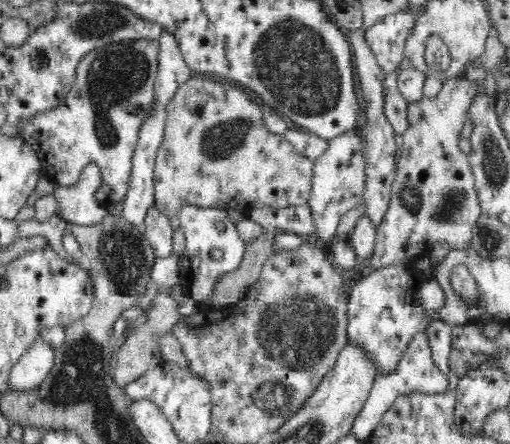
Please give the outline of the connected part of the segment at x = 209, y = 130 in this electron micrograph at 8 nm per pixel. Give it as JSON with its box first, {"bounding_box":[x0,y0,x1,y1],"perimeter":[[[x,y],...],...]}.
{"bounding_box":[154,76,315,218],"perimeter":[[[195,76],[169,98],[164,111],[165,130],[156,156],[154,197],[169,218],[178,218],[181,210],[191,206],[247,212],[257,206],[296,206],[310,200],[315,159],[300,155],[284,135],[270,133],[261,120],[265,108],[241,88],[207,76]]]}

